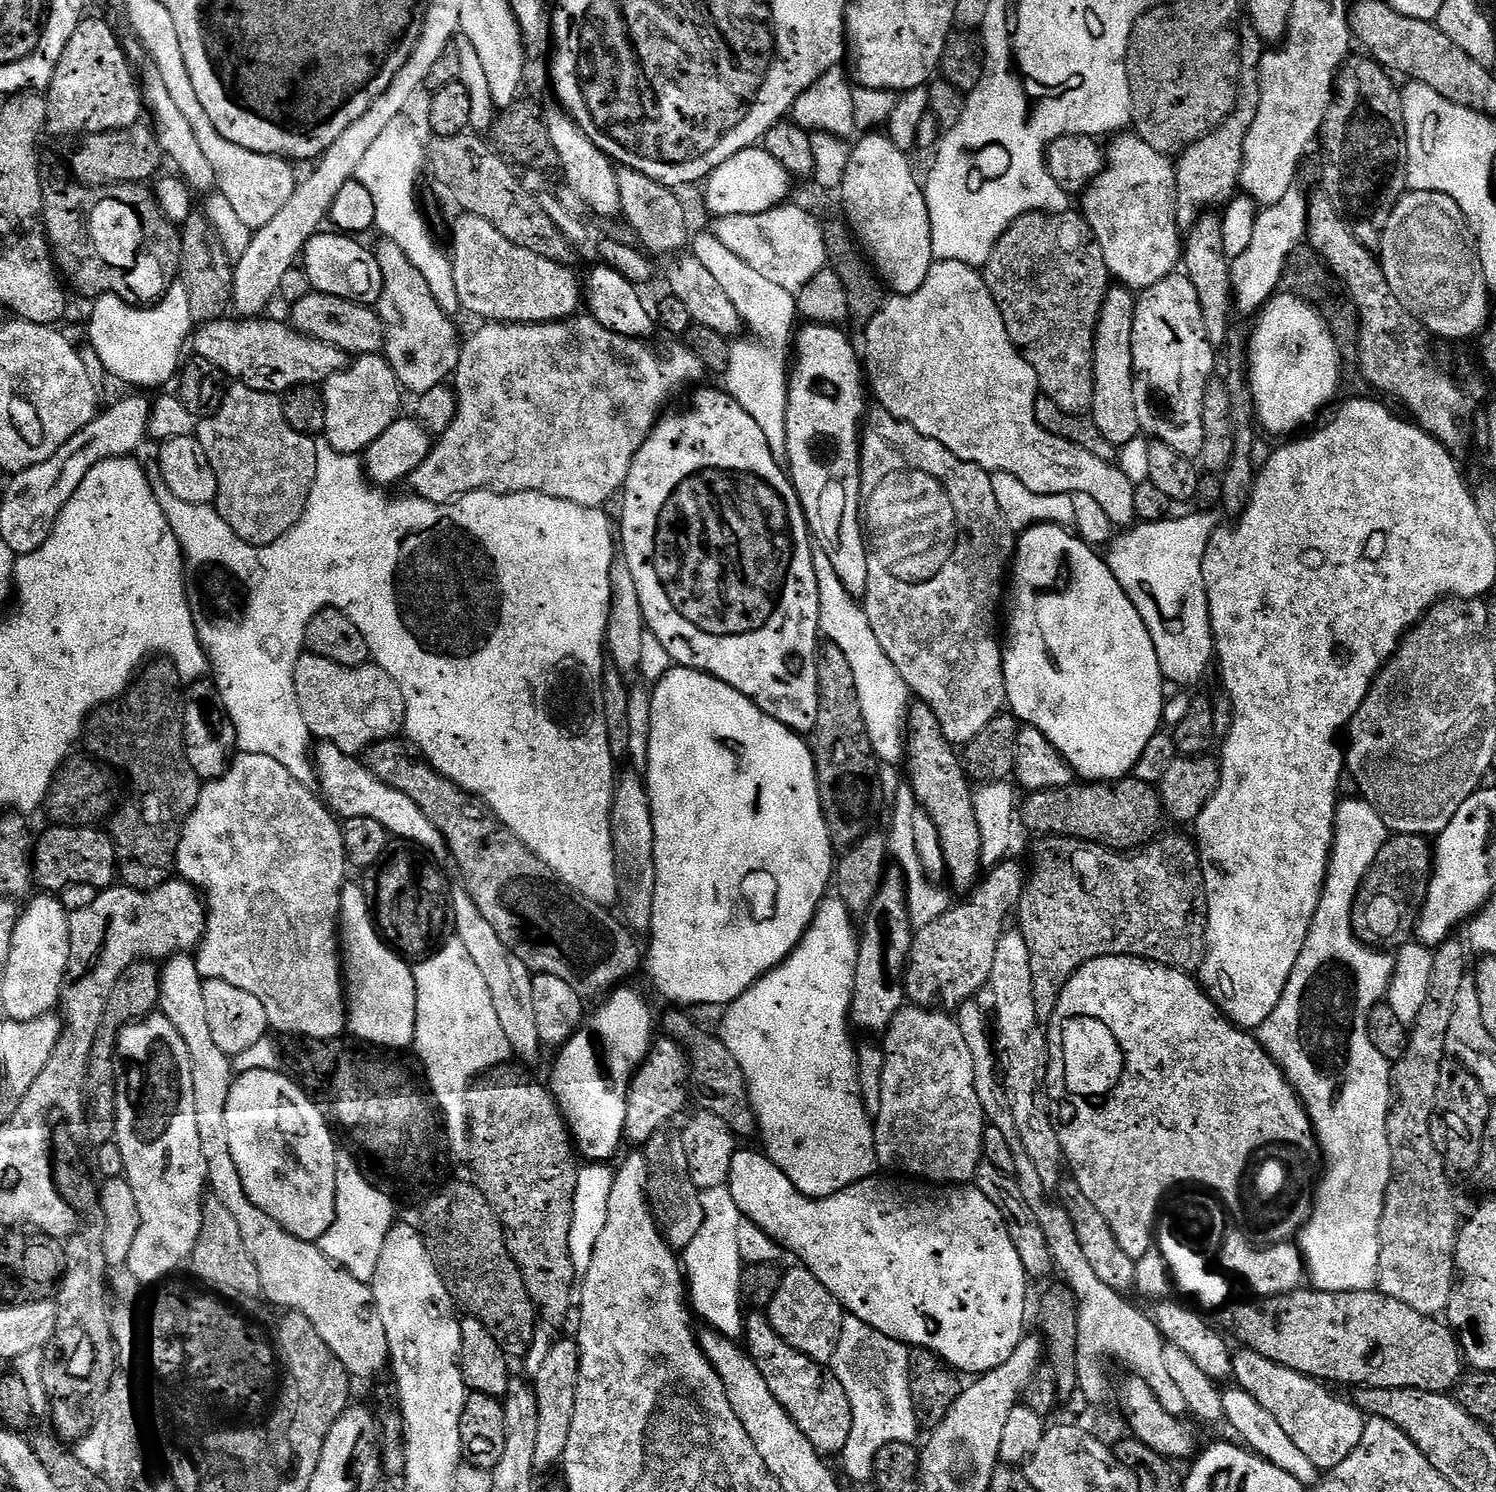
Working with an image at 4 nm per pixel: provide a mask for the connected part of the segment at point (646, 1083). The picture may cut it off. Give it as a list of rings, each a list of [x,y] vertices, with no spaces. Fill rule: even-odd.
[[[671,1038],[657,1039],[648,1050],[643,1064],[636,1069],[628,1091],[624,1140],[632,1146],[647,1145],[650,1138],[668,1124],[684,1107],[690,1104],[690,1065],[685,1049]]]

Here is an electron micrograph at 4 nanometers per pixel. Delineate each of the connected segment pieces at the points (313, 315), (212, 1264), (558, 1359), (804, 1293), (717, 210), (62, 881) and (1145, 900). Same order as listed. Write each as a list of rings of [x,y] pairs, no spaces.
[[[305,291],[306,294],[292,308],[290,323],[296,331],[338,346],[338,350],[347,352],[349,357],[374,356],[384,351],[384,323],[375,307],[361,304],[359,300],[334,298],[334,294]]]
[[[211,1194],[204,1197],[202,1230],[190,1257],[191,1264],[193,1274],[202,1283],[209,1284],[213,1293],[221,1292],[216,1293],[221,1297],[261,1295],[258,1266],[254,1266],[254,1258],[250,1258],[250,1250],[246,1250],[246,1242],[242,1242],[238,1222],[231,1216],[230,1210],[226,1210],[226,1206],[222,1206],[222,1202]]]
[[[575,1339],[553,1343],[550,1354],[534,1374],[534,1387],[538,1398],[538,1446],[534,1449],[537,1469],[544,1470],[551,1464],[559,1465],[564,1459],[566,1442],[570,1439],[570,1425],[574,1422],[574,1406],[578,1398],[578,1370],[580,1346]]]
[[[795,1266],[789,1272],[785,1271],[780,1278],[778,1294],[769,1302],[766,1315],[770,1326],[794,1350],[806,1354],[814,1362],[831,1365],[834,1354],[838,1350],[838,1338],[846,1326],[844,1307],[810,1274],[810,1270],[803,1266]]]
[[[753,146],[726,158],[722,166],[712,171],[707,177],[704,188],[704,204],[712,211],[713,217],[730,214],[762,214],[785,203],[788,196],[788,179],[790,173],[762,146]]]
[[[48,826],[44,833],[39,833],[32,850],[32,879],[37,889],[48,894],[59,894],[64,888],[71,884],[89,884],[90,886],[103,890],[113,887],[118,880],[118,869],[116,867],[116,847],[111,835],[99,827],[91,828],[62,828],[59,826]]]
[[[1049,836],[1039,841],[1040,849],[1036,852],[1036,861],[1026,876],[1024,893],[1020,895],[1018,909],[1018,930],[1026,938],[1026,946],[1030,946],[1030,970],[1034,974],[1034,1010],[1038,1010],[1038,1018],[1042,1022],[1051,1021],[1054,1010],[1058,1006],[1060,989],[1064,983],[1086,962],[1103,956],[1136,956],[1140,960],[1152,960],[1155,964],[1164,964],[1167,968],[1176,968],[1180,972],[1189,974],[1199,973],[1204,965],[1204,955],[1208,949],[1208,895],[1204,889],[1204,875],[1200,869],[1200,853],[1193,841],[1184,836],[1164,836],[1153,844],[1145,843],[1139,850],[1131,854],[1127,852],[1113,852],[1111,848],[1104,848],[1101,844],[1092,844],[1089,840],[1073,840]]]

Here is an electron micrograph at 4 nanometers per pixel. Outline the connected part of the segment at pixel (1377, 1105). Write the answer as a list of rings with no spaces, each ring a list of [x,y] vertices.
[[[1363,798],[1355,799],[1341,799],[1336,805],[1332,857],[1328,860],[1328,873],[1310,934],[1306,934],[1306,946],[1302,946],[1302,954],[1298,954],[1298,962],[1294,962],[1290,982],[1286,982],[1286,990],[1282,990],[1278,1006],[1274,1006],[1274,1014],[1270,1014],[1258,1029],[1260,1045],[1284,1069],[1285,1076],[1308,1109],[1319,1151],[1324,1151],[1324,1160],[1329,1164],[1324,1177],[1319,1177],[1308,1222],[1298,1233],[1306,1276],[1317,1292],[1371,1292],[1380,1279],[1382,1210],[1392,1181],[1392,1151],[1388,1137],[1392,1064],[1378,1054],[1374,1042],[1370,1042],[1368,1015],[1372,1007],[1386,997],[1394,1014],[1403,1024],[1410,1026],[1418,1011],[1422,1010],[1429,990],[1430,970],[1433,969],[1432,952],[1419,942],[1409,942],[1397,949],[1395,964],[1387,951],[1370,948],[1356,939],[1352,929],[1354,898],[1390,833],[1379,814]]]

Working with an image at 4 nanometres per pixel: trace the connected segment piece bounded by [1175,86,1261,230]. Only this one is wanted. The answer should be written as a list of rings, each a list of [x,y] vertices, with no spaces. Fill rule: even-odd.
[[[1257,87],[1241,89],[1236,108],[1210,134],[1179,153],[1176,165],[1176,220],[1181,229],[1188,230],[1199,216],[1209,210],[1227,205],[1240,188],[1240,175],[1244,161],[1246,136],[1254,126],[1261,105],[1261,92]]]

